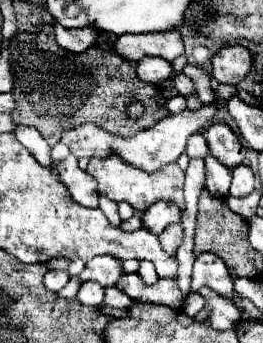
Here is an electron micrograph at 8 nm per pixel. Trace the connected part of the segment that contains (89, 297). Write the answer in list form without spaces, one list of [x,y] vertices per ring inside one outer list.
[[[85,282],[77,294],[77,300],[85,306],[101,306],[103,304],[103,288],[97,282]]]

